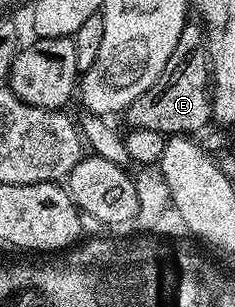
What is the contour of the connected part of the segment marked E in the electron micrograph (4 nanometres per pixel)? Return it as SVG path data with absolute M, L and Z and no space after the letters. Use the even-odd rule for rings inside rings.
M185 24L182 35L178 39L178 47L174 47L174 55L166 59L166 67L162 71L160 81L156 82L145 93L138 95L134 103L126 110L128 125L133 129L158 131L165 137L194 135L211 122L211 74L208 55L208 35L203 24Z

